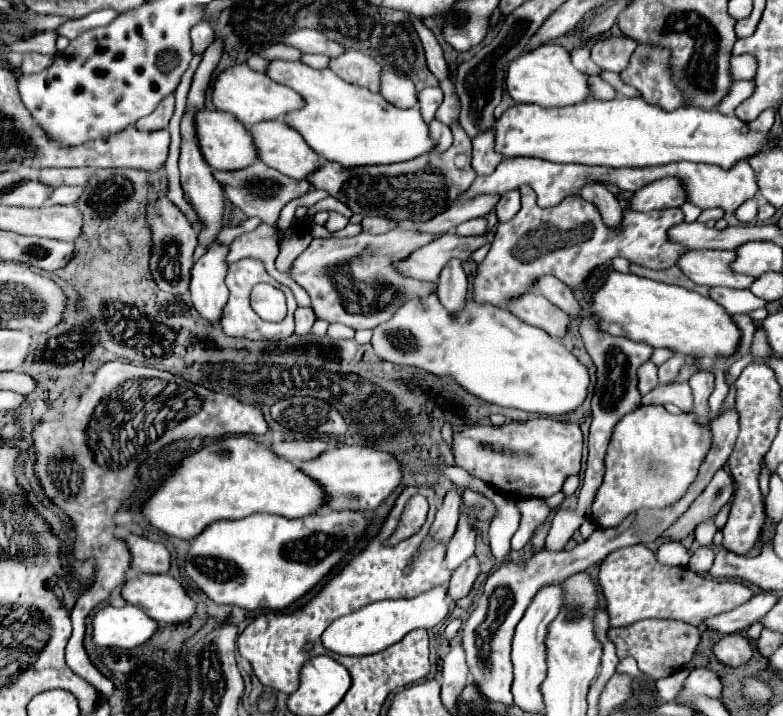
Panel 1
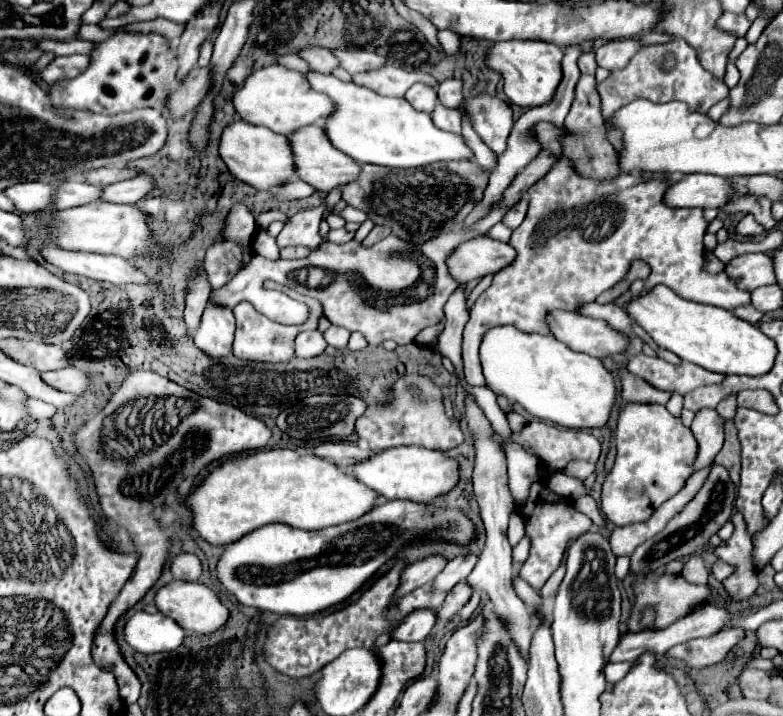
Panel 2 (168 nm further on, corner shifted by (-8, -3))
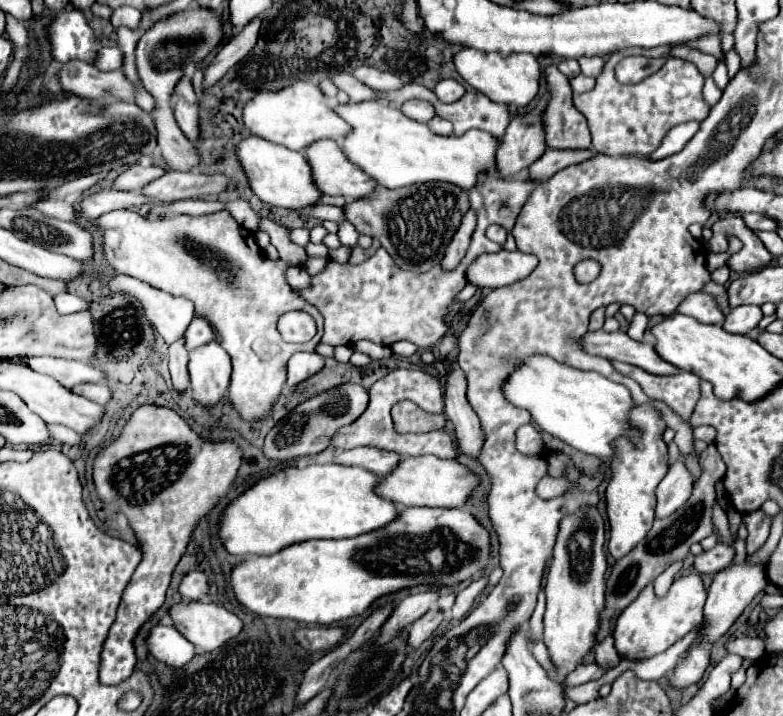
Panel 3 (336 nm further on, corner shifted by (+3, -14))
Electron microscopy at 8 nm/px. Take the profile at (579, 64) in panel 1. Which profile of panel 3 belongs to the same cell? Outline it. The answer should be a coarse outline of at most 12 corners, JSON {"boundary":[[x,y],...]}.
{"boundary":[[561,59],[557,67],[569,79],[581,73],[575,59]]}

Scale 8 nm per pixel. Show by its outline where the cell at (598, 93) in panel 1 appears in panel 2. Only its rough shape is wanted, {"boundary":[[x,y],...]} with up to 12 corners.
{"boundary":[[582,74],[562,152],[580,176],[620,174],[604,138],[596,78]]}

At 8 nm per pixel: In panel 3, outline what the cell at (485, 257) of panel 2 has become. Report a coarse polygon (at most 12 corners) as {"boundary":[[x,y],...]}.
{"boundary":[[521,251],[481,255],[469,283],[497,289],[525,279],[537,267]]}

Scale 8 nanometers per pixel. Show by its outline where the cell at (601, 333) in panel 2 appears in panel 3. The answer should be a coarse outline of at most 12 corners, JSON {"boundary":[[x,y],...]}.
{"boundary":[[623,331],[587,333],[587,353],[637,365],[653,375],[679,371],[653,343]]}

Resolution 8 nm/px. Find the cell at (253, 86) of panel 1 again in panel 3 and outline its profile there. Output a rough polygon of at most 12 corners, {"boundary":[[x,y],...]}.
{"boundary":[[319,85],[259,91],[247,129],[293,151],[343,139],[351,127]]}

